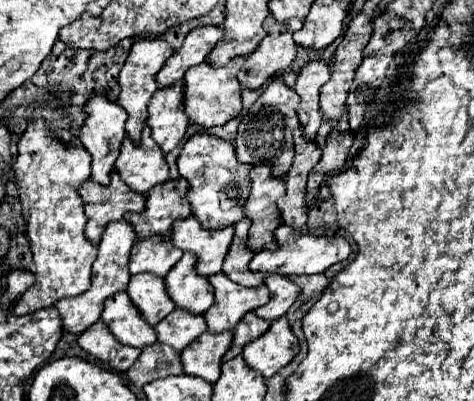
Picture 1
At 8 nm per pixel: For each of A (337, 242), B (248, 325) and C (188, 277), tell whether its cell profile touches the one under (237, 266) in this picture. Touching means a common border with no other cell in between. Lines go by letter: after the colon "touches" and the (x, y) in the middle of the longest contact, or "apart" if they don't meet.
A: touches (253, 270)
B: apart
C: apart

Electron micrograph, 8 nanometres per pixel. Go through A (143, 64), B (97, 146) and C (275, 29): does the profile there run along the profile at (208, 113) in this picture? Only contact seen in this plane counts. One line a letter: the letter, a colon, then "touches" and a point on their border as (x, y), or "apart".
A: apart
B: apart
C: touches (238, 73)

